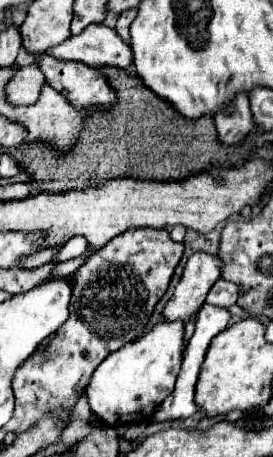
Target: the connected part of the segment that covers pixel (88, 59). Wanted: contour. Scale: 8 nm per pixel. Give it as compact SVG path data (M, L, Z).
M90 24L78 36L70 36L66 42L50 48L50 54L60 60L78 60L88 66L118 66L130 68L132 48L120 38L120 34L106 24Z

